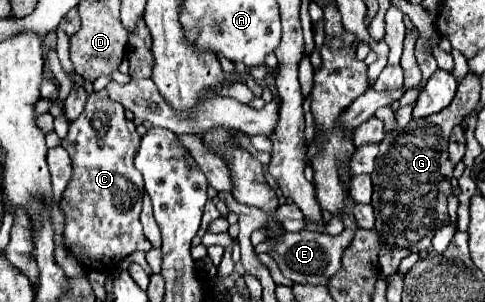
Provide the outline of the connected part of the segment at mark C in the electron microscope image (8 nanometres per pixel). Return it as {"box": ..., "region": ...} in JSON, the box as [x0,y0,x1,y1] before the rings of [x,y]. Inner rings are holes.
{"box":[59,91,151,271],"region":[[[107,91],[89,95],[85,111],[69,123],[69,135],[61,141],[73,161],[71,181],[59,201],[65,215],[63,245],[89,267],[113,271],[133,251],[151,249],[139,221],[143,177],[133,165],[139,141],[135,123],[125,117],[123,105],[109,99]]]}

